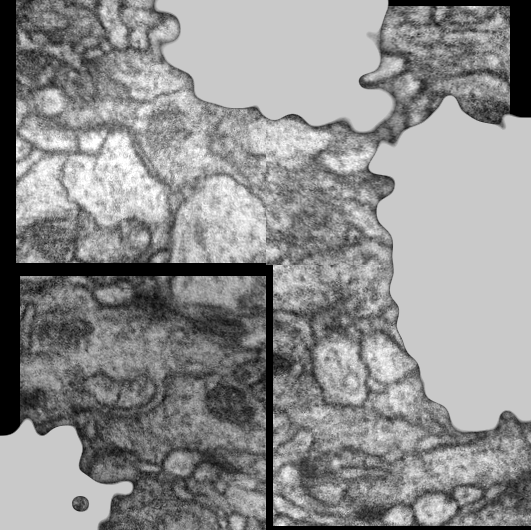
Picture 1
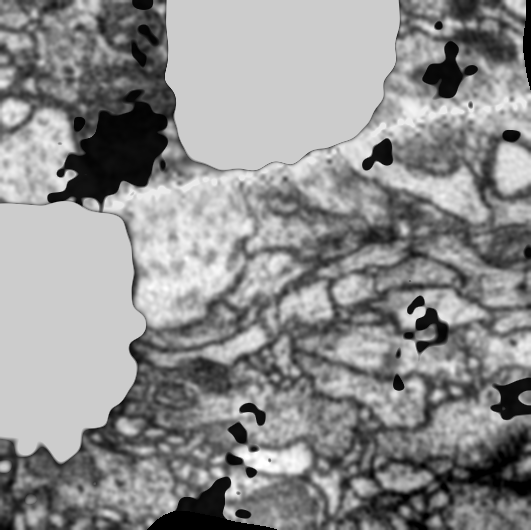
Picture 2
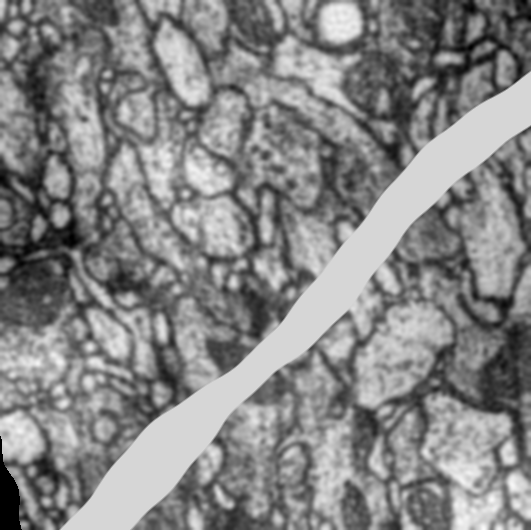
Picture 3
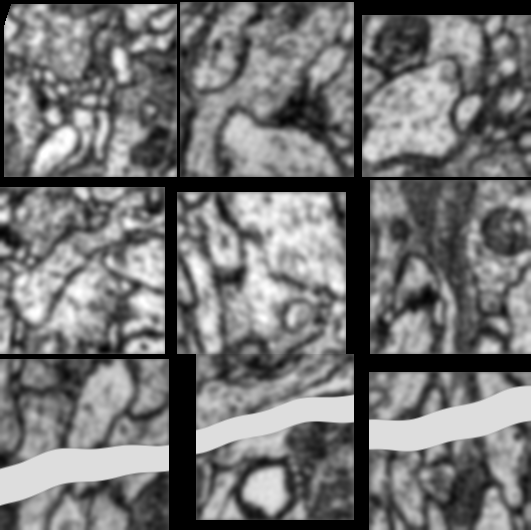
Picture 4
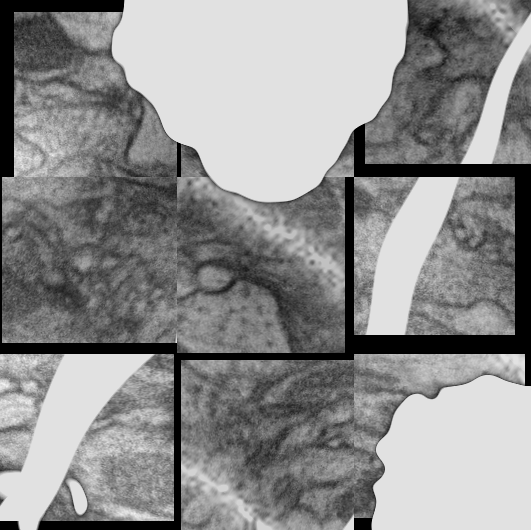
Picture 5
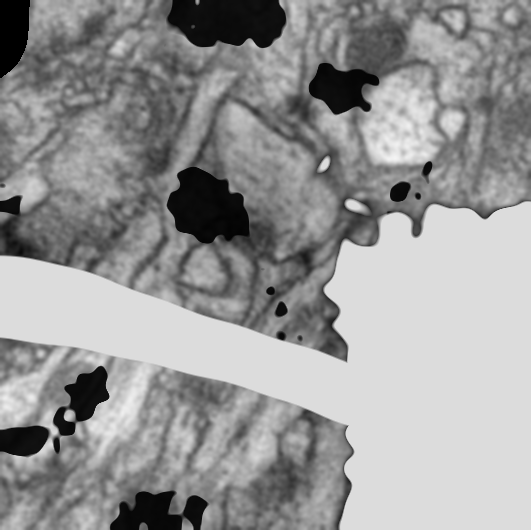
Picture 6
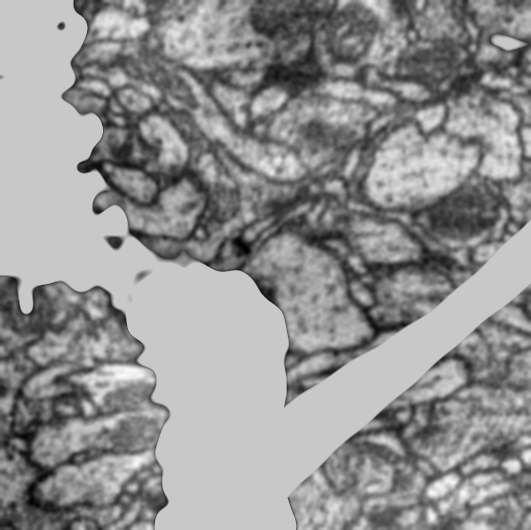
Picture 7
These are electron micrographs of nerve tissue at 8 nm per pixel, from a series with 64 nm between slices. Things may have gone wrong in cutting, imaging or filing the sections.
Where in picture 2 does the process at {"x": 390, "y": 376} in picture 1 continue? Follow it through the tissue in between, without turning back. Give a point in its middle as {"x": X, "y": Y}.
{"x": 353, "y": 291}

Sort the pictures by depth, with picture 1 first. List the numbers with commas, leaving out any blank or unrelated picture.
1, 3, 4, 2, 5, 6, 7

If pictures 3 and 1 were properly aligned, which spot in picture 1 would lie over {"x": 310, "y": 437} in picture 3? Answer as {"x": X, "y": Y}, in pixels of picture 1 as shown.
{"x": 157, "y": 367}

